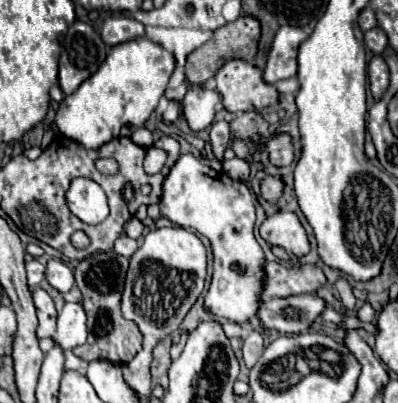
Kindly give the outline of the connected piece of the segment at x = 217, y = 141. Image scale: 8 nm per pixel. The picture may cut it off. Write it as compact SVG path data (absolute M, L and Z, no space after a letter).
M214 122L210 128L210 144L218 160L222 160L222 154L230 142L230 124L228 122Z

